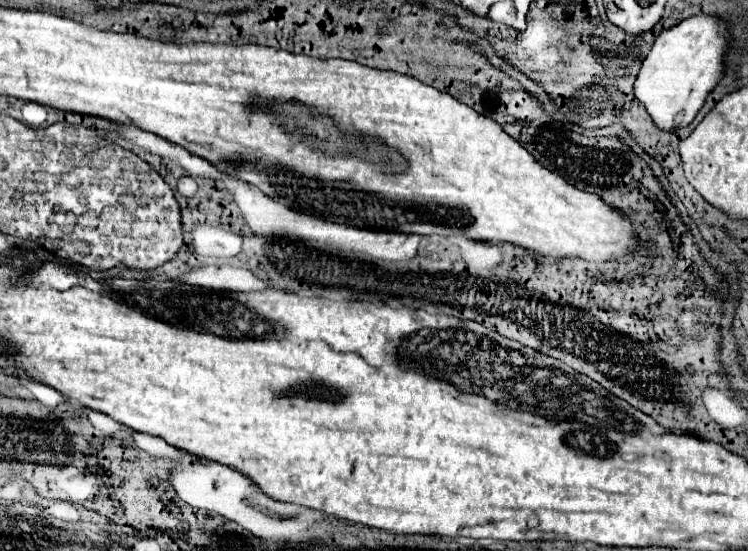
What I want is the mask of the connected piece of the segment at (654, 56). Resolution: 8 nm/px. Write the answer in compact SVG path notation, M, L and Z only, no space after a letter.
M697 15L659 33L649 55L643 59L633 85L635 97L645 105L659 131L673 133L695 119L707 95L723 77L723 55L729 47L727 31L725 21Z

